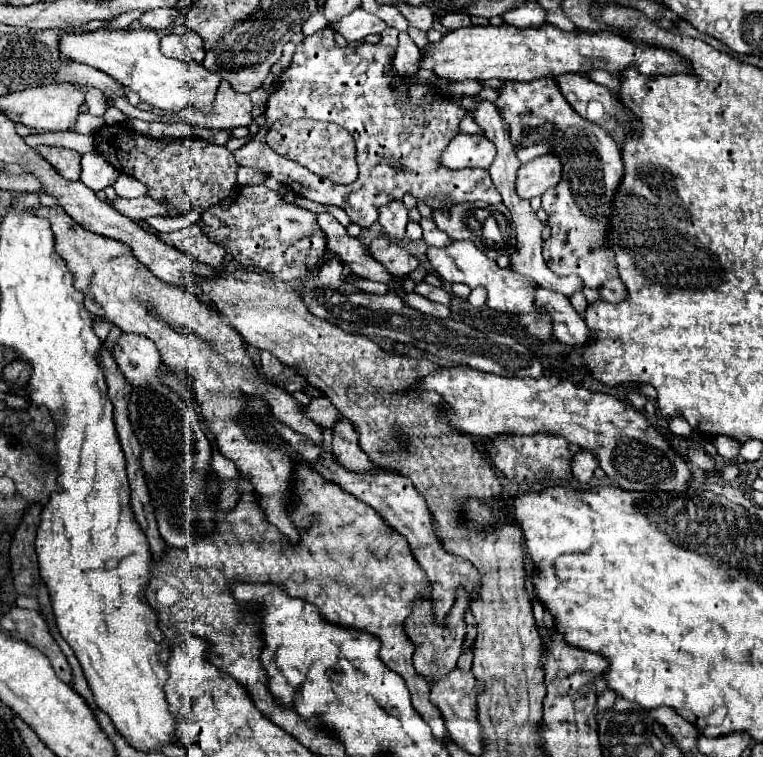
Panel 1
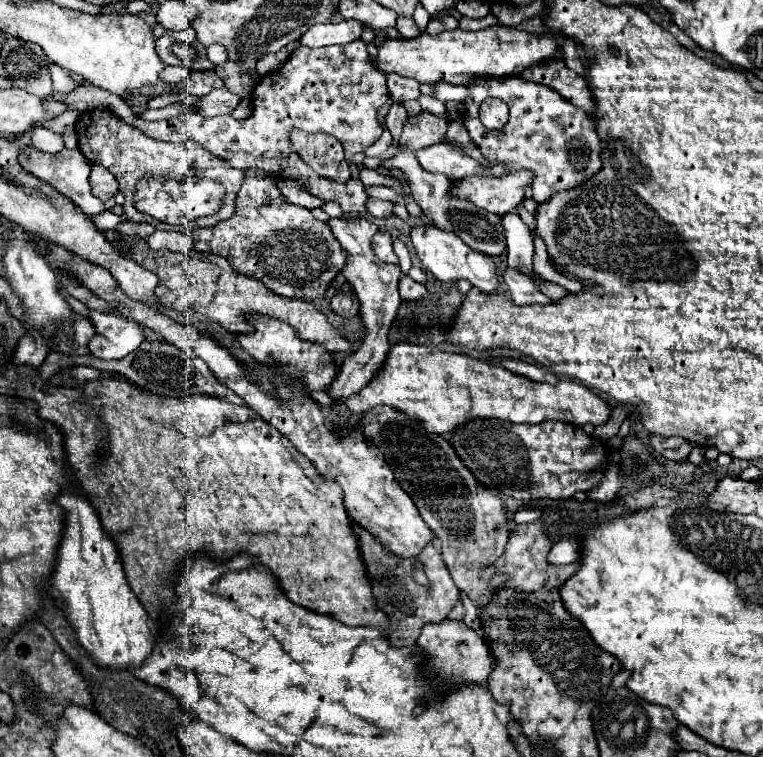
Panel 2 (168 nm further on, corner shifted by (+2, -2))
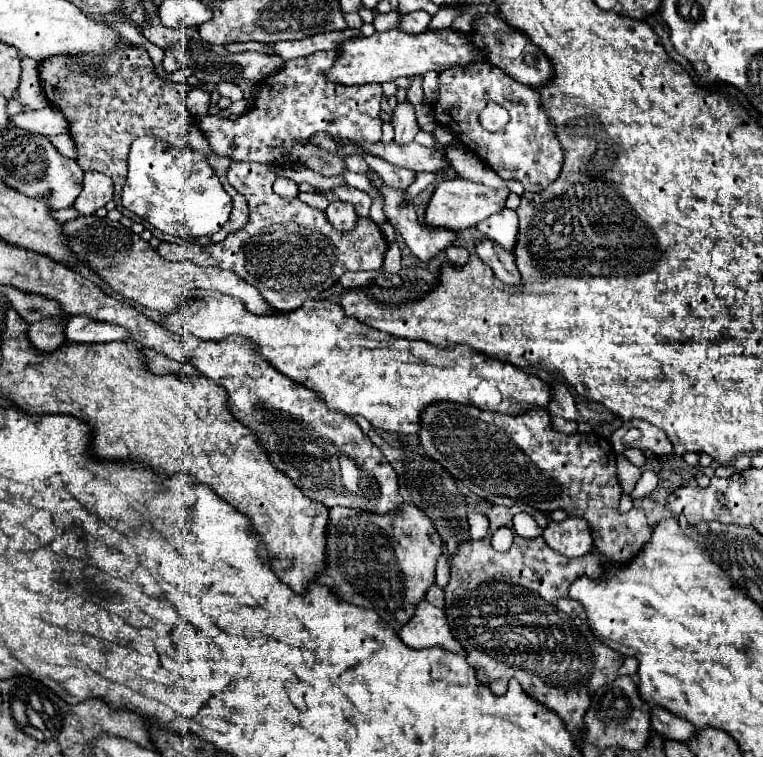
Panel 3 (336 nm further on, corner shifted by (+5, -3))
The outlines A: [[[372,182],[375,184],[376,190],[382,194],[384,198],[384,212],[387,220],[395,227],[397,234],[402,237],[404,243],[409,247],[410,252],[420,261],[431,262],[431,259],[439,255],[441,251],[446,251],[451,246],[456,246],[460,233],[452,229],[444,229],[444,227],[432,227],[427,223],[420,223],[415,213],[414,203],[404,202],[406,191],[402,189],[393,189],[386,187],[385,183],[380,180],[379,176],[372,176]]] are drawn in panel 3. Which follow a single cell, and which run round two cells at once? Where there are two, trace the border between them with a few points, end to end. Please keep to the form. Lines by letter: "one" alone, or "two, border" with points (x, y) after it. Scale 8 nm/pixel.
A: one

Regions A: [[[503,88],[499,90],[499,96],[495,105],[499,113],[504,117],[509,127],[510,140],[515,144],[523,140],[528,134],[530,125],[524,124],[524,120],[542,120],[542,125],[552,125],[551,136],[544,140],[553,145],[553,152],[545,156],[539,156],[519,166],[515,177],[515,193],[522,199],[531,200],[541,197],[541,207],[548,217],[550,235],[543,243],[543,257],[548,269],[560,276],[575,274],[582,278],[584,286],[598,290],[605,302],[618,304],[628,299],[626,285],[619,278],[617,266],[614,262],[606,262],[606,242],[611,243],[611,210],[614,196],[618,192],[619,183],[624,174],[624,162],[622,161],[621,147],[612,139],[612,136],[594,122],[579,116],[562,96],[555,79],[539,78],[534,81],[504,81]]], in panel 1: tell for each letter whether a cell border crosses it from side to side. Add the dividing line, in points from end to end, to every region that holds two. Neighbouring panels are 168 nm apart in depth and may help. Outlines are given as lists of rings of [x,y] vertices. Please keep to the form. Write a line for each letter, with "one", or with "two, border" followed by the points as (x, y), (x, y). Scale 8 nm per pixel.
A: two, border (552, 152), (561, 162), (561, 177), (540, 196)

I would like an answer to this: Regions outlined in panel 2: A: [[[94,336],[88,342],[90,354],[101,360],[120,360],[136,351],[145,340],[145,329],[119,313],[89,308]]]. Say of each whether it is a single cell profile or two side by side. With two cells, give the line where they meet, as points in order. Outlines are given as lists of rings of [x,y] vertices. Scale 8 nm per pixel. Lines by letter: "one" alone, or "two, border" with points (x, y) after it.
A: one

